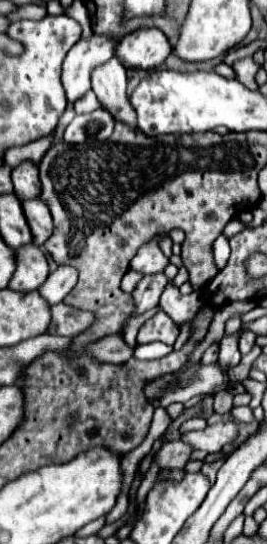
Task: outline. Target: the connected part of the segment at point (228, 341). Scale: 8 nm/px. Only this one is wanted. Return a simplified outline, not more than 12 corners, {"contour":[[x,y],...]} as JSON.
{"contour":[[241,331],[221,339],[219,361],[235,367],[241,361],[238,337]]}

